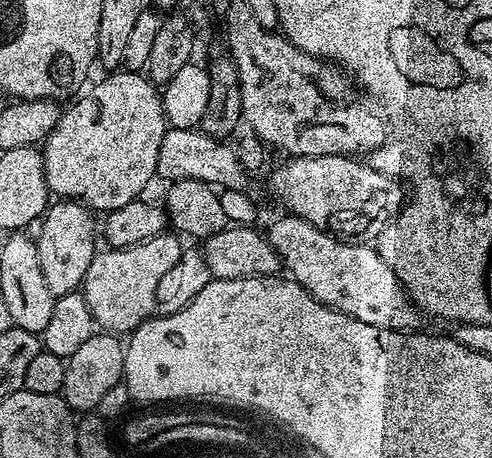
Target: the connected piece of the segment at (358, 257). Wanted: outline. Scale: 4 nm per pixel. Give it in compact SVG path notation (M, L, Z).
M282 215L265 228L266 238L273 250L277 250L285 272L287 268L286 275L317 298L317 302L349 318L357 318L357 322L369 322L369 326L394 332L411 330L418 325L415 323L420 313L399 281L399 272L391 269L390 262L377 249L367 244L346 244L343 241L346 239L313 226L313 222L305 218Z

